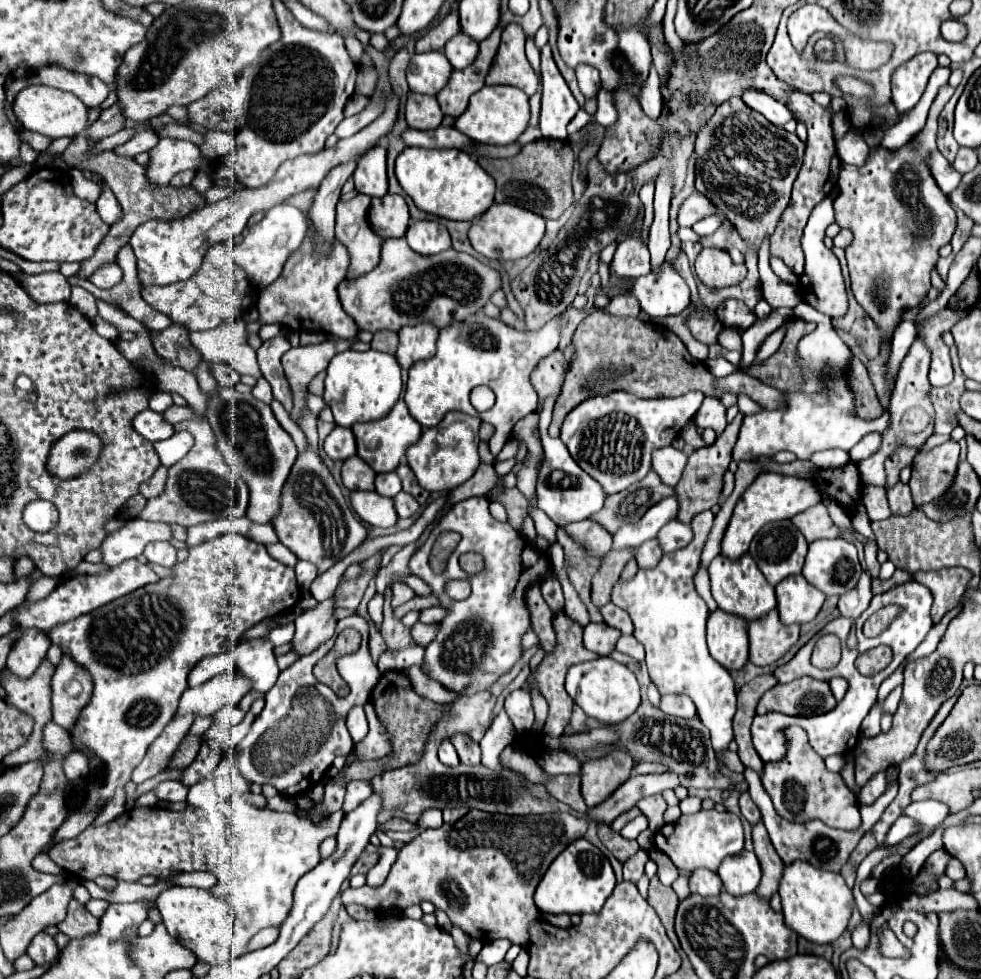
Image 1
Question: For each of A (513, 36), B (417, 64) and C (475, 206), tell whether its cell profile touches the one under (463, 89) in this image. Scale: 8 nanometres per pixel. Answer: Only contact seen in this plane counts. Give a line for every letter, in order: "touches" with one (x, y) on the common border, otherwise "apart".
A: touches (495, 54)
B: touches (446, 82)
C: apart

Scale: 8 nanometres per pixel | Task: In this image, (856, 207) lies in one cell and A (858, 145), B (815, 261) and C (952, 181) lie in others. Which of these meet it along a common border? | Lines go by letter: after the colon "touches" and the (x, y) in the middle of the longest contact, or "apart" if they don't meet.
A: touches (861, 163)
B: touches (833, 210)
C: touches (933, 175)

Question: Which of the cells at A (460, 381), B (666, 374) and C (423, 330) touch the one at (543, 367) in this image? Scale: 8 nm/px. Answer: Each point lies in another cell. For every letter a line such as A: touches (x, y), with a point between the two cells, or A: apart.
A: touches (531, 383)
B: touches (562, 384)
C: apart

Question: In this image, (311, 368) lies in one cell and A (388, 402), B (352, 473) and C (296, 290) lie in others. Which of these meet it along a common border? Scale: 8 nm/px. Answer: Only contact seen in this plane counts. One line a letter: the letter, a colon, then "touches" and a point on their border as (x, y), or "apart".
A: touches (336, 354)
B: apart
C: touches (346, 338)

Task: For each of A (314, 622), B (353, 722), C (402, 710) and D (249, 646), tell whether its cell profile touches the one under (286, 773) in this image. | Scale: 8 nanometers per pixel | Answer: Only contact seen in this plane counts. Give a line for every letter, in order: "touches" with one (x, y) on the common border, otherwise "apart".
A: touches (324, 642)
B: touches (345, 722)
C: touches (374, 686)
D: touches (274, 684)

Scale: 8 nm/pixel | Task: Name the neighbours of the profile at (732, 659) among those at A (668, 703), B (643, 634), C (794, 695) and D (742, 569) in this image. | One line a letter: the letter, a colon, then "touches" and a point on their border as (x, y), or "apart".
A: apart
B: touches (708, 648)
C: apart
D: touches (733, 615)

